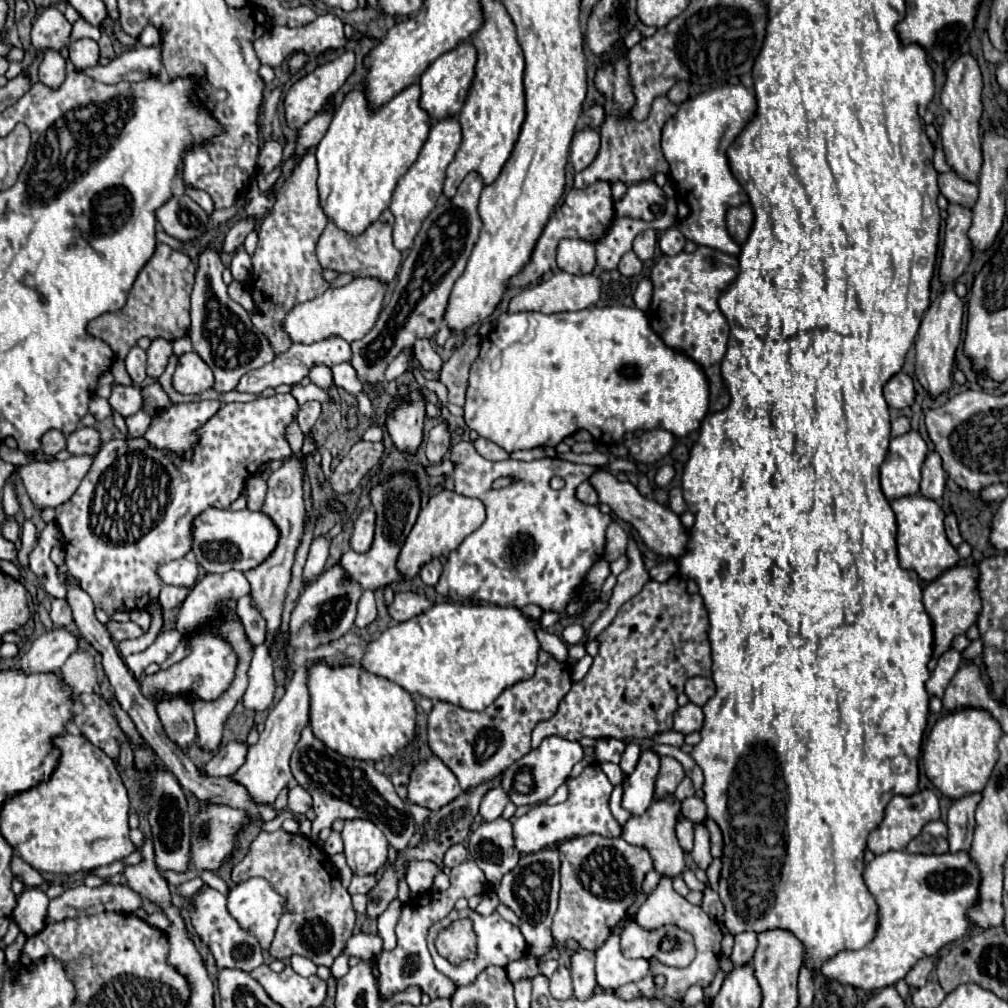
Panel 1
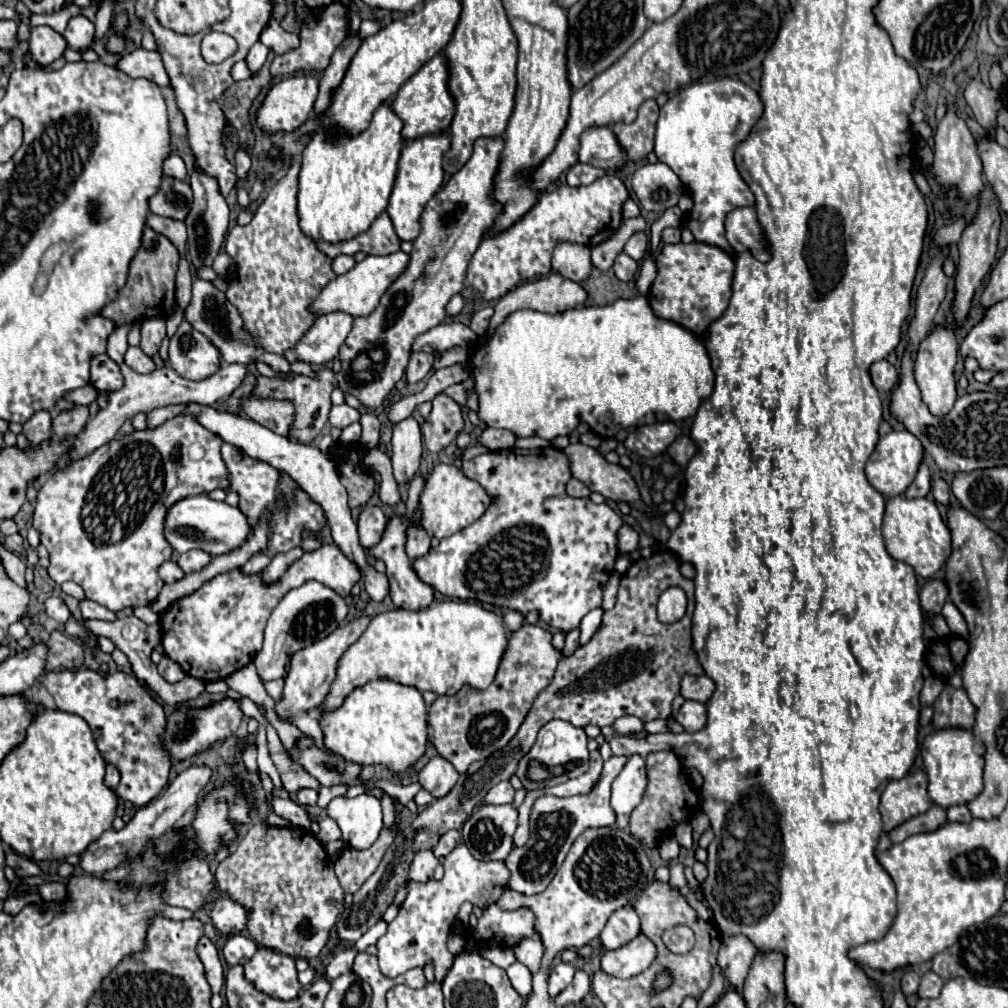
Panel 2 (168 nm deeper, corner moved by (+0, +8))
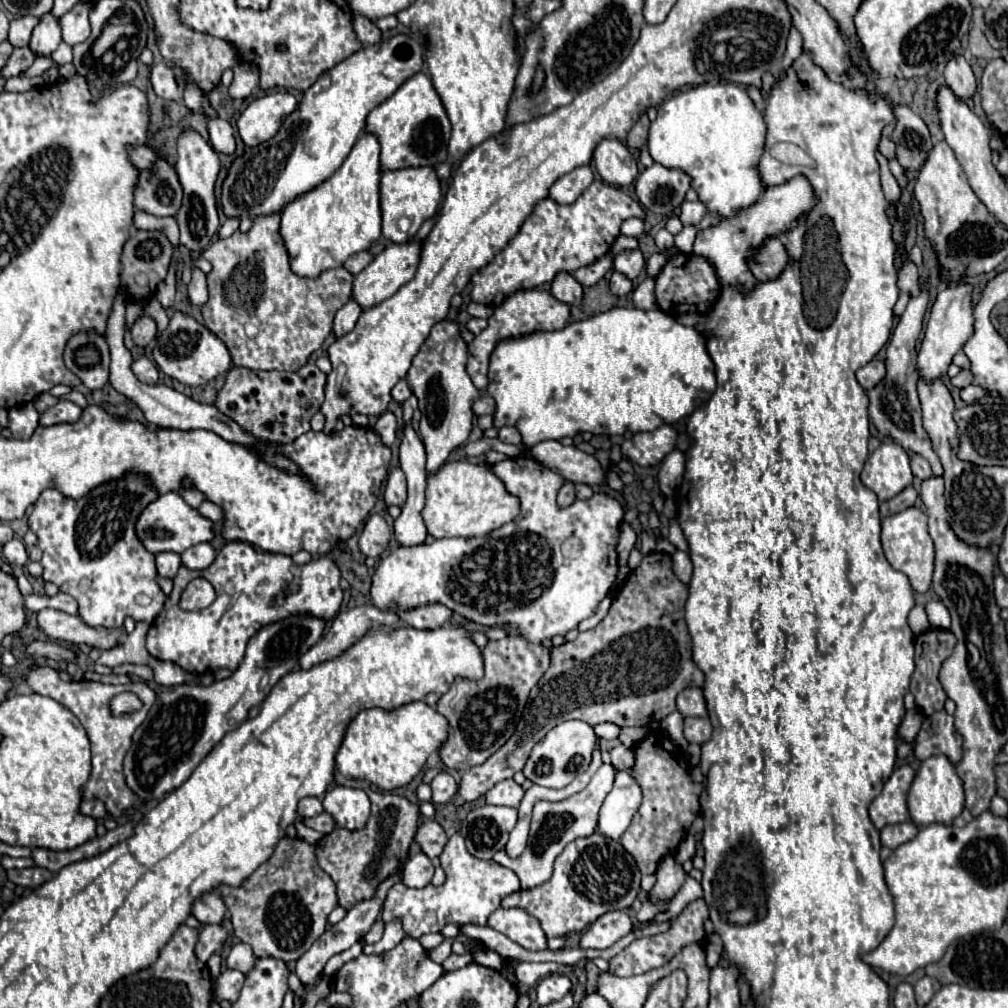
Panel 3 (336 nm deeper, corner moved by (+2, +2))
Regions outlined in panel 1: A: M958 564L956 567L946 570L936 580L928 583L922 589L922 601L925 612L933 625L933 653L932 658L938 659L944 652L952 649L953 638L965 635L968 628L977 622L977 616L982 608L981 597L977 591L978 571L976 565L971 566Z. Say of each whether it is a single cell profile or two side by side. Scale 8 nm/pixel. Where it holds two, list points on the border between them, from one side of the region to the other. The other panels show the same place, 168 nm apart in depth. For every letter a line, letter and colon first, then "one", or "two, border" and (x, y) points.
A: one

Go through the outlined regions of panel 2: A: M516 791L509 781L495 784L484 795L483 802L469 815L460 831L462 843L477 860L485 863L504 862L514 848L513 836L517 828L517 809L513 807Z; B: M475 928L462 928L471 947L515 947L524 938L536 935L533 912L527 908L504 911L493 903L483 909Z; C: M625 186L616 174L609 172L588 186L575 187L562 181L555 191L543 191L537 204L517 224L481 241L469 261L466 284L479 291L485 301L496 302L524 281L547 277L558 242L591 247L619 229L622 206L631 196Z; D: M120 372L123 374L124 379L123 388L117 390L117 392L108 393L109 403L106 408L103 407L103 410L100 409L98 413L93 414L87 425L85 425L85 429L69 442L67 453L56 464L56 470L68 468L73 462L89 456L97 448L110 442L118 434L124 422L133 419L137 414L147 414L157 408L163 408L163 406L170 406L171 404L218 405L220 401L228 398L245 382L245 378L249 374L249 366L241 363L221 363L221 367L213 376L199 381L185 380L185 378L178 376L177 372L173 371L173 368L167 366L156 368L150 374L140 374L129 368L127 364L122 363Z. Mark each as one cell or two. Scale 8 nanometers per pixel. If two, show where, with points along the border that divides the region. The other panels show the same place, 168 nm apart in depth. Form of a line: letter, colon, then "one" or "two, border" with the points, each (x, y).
A: two, border (482, 802), (489, 804), (511, 804)
B: one
C: one
D: one

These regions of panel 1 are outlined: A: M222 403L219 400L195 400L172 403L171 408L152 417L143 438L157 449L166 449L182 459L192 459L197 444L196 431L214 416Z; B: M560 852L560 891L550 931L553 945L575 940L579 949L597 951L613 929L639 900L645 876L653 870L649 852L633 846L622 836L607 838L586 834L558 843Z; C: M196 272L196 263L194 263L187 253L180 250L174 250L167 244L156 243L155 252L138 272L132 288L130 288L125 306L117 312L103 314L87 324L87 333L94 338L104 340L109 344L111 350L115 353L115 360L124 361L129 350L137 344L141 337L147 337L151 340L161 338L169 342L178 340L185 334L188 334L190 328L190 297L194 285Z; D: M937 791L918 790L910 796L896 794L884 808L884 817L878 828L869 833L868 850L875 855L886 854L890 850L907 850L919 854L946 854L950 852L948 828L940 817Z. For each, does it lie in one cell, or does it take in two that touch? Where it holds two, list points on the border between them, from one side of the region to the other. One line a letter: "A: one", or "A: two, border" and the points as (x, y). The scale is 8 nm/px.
A: one
B: one
C: one
D: two, border (940, 818), (929, 821), (906, 844), (905, 849)

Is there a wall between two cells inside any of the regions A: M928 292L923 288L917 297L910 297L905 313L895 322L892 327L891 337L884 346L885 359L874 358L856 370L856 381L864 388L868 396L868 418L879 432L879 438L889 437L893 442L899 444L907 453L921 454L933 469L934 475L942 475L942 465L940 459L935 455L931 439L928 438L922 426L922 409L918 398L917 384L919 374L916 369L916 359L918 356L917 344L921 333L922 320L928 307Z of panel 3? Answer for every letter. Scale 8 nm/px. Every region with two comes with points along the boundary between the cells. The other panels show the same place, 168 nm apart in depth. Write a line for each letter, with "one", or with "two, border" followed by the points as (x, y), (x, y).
A: two, border (883, 360), (885, 369), (883, 376), (874, 386), (866, 391)

